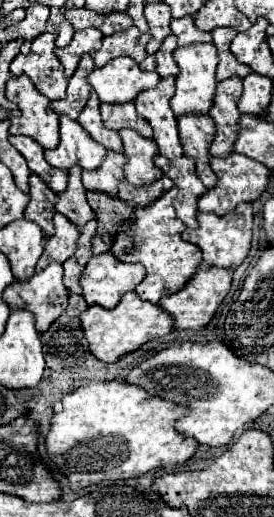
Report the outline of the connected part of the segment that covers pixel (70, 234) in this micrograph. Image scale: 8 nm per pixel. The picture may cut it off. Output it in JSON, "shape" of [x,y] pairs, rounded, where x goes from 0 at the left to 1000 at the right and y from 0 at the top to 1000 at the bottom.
{"shape":[[[201,412],[193,431],[201,431],[201,455],[172,458],[164,485],[135,505],[135,524],[164,520],[186,505],[215,505],[215,509],[245,505],[245,497],[259,497],[259,489],[274,485],[288,443],[274,443],[274,435],[245,427],[245,420],[230,420],[223,412]]]}

